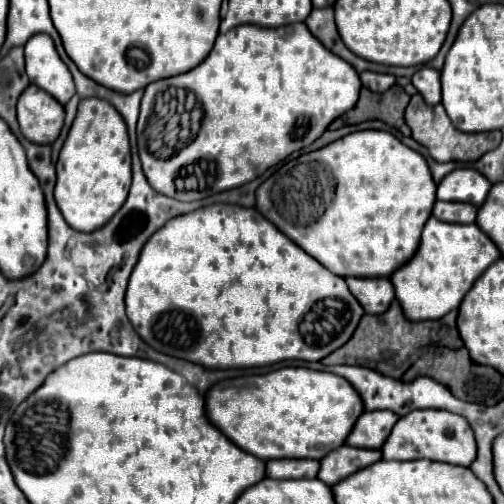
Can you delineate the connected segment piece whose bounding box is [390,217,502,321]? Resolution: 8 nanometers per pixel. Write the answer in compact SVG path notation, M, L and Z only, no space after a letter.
M430 217L424 225L416 255L404 267L394 271L390 281L396 289L396 299L410 321L440 319L462 303L474 281L500 257L502 253L496 243L476 223L456 225Z

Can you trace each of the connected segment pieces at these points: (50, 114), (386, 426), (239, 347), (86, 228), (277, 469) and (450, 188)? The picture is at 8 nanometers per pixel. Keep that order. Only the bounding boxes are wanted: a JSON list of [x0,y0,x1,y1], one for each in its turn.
[[18,85,64,145],[346,411,400,449],[126,203,364,369],[54,97,132,233],[266,459,320,479],[438,169,492,207]]

